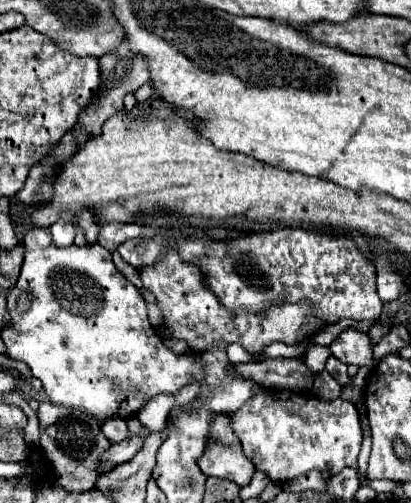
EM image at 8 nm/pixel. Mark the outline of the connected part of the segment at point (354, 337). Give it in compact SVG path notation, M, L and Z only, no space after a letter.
M355 328L343 330L331 342L329 350L343 364L355 364L355 366L369 366L371 364L371 344L369 344L369 336L363 334L363 332L357 332Z

